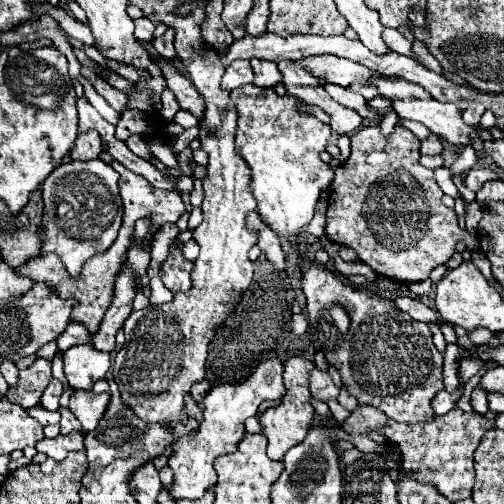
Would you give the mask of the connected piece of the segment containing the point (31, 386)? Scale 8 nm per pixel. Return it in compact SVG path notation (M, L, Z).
M39 358L29 368L19 372L19 384L15 388L9 388L7 396L13 404L31 408L39 404L39 396L43 394L43 388L49 384L51 378L51 362Z

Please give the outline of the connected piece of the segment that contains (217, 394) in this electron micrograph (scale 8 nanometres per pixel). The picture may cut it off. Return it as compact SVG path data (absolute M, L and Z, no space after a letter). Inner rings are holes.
M277 356L265 358L259 364L255 364L249 374L241 380L229 382L229 384L217 384L213 386L201 400L203 406L203 420L195 434L185 434L173 444L173 454L169 458L169 468L173 470L173 486L169 488L171 496L175 500L179 498L199 498L203 492L217 482L217 472L213 468L213 462L221 454L235 452L239 440L245 434L245 420L249 416L255 416L257 406L263 400L279 400L287 394L287 388L283 386L283 362Z

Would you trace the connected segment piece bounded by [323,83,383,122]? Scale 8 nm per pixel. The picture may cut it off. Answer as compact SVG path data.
M331 83L323 84L323 86L326 92L336 102L339 102L340 104L343 104L344 106L355 110L363 118L381 122L383 116L379 115L378 113L371 110L368 106L366 106L365 99L362 95L352 91L348 91L347 89L339 85Z

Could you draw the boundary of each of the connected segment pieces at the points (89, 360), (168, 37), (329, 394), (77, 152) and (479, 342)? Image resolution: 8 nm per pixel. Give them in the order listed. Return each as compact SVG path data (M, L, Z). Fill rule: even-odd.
M93 342L71 346L63 352L65 376L75 390L91 390L93 382L103 378L111 366L109 354L93 346Z
M169 28L163 36L159 36L159 38L155 38L153 40L153 46L155 46L155 50L161 57L166 57L166 59L175 59L176 50L174 47L174 39L175 32Z
M317 368L311 372L311 386L309 388L311 388L311 396L321 402L327 402L327 400L339 396L339 388L333 384L329 372L321 372Z
M87 130L87 132L81 132L77 136L77 144L71 152L71 158L93 160L93 158L99 158L101 152L103 152L103 140L101 140L99 132L97 130Z
M475 328L475 330L467 332L467 338L469 338L469 340L471 340L475 346L483 346L483 344L489 344L493 336L497 336L497 334L493 334L491 330L485 330L485 328Z

